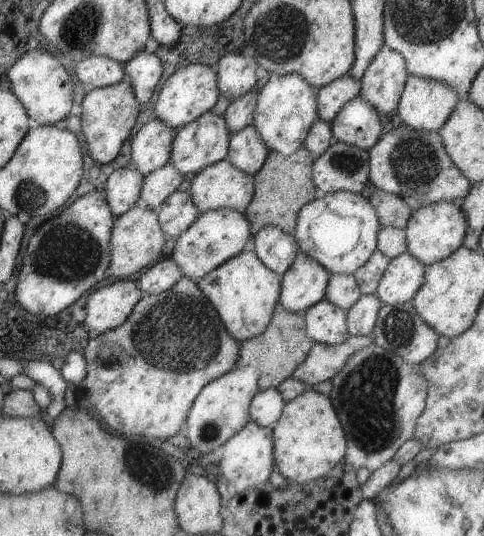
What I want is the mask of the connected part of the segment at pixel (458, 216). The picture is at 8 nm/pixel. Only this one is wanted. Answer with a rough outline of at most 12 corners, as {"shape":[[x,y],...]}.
{"shape":[[457,203],[412,211],[406,253],[427,267],[460,248],[468,230]]}

